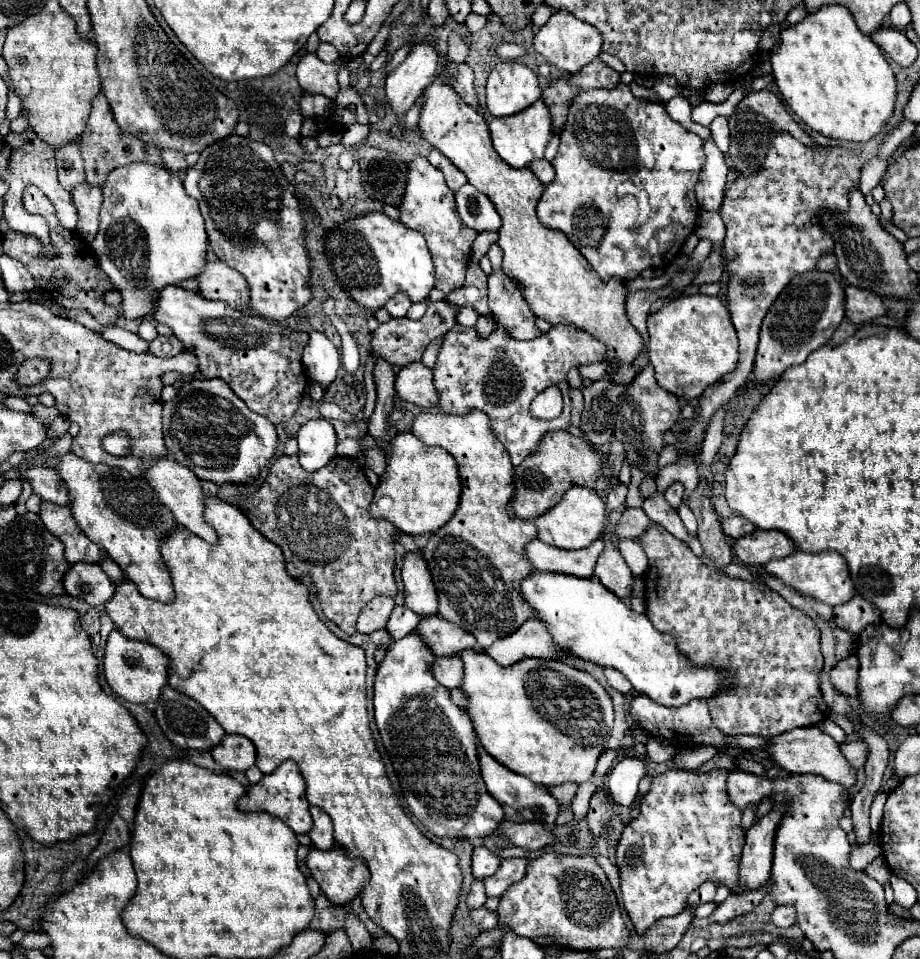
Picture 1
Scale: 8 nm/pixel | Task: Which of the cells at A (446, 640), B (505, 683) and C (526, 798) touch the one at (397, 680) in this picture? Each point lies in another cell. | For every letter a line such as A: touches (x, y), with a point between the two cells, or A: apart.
A: touches (425, 642)
B: touches (473, 726)
C: touches (484, 781)

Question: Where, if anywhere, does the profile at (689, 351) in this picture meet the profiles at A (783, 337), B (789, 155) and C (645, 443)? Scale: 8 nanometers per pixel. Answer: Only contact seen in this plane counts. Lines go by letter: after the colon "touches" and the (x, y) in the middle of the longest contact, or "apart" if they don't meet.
A: apart
B: touches (737, 351)
C: touches (659, 384)

